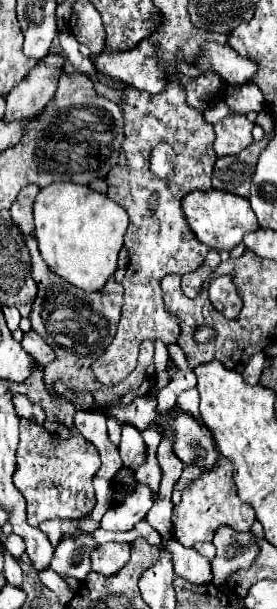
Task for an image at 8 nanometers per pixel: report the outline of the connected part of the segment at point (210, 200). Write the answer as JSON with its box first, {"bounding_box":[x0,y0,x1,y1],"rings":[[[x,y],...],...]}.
{"bounding_box":[181,190,259,250],"rings":[[[207,190],[207,192],[189,192],[181,200],[183,216],[195,232],[195,238],[209,246],[211,250],[231,250],[237,246],[247,232],[255,232],[259,228],[255,220],[255,212],[251,212],[251,206],[247,204],[247,198],[241,196],[231,196],[229,192],[219,192],[219,190]]]}

